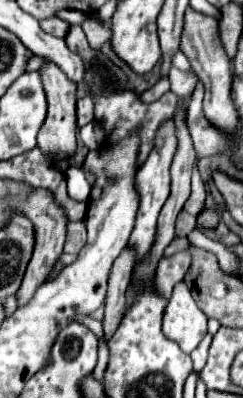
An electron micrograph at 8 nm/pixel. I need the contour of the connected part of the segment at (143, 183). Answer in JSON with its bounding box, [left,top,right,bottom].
[128,116,176,260]

